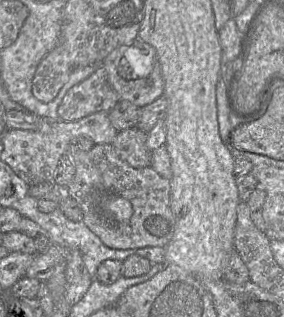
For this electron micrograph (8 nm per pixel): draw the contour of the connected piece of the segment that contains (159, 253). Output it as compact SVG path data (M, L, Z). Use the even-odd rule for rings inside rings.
M57 208L51 213L35 215L32 221L47 231L51 244L61 245L69 250L78 250L82 254L84 265L93 279L99 265L109 259L124 262L130 255L137 254L148 259L152 266L156 263L165 263L165 247L145 247L127 250L111 249L104 245L100 238L95 235L83 221L74 222L67 219L60 208Z

